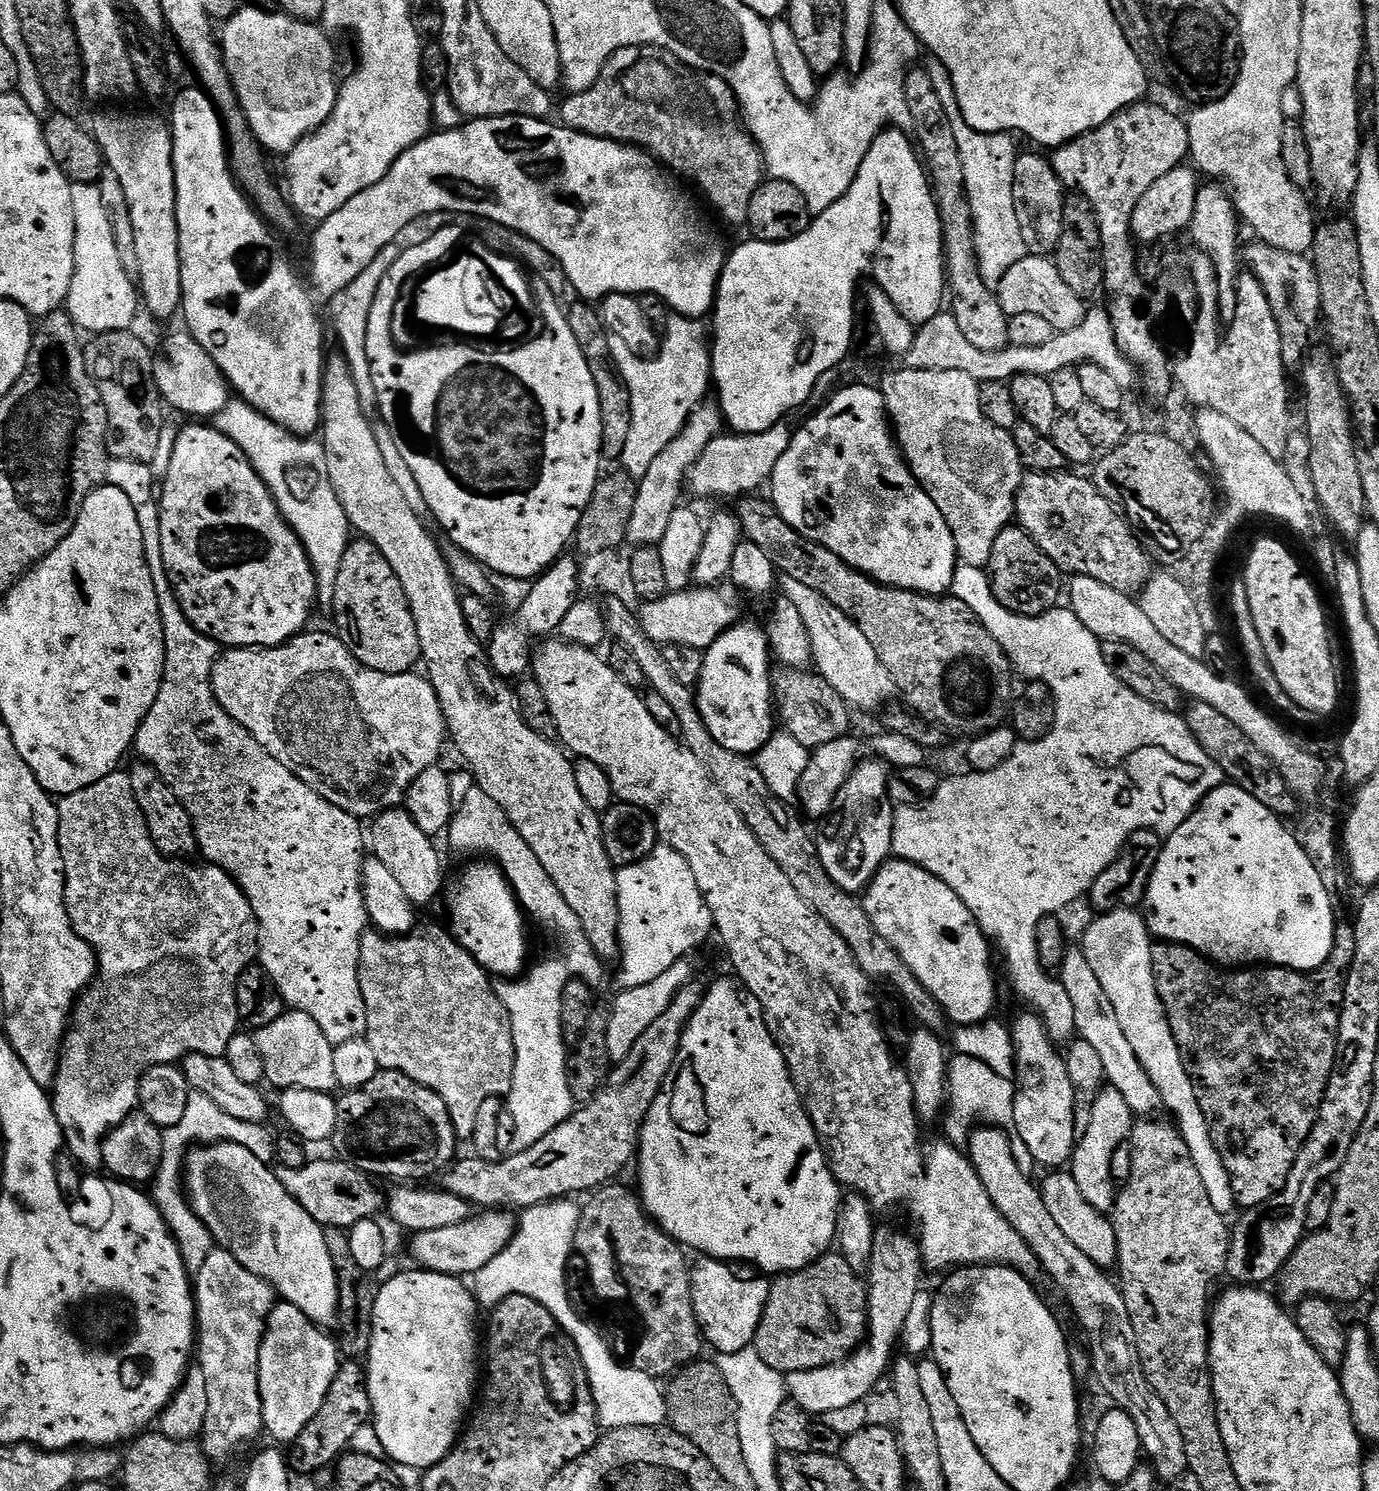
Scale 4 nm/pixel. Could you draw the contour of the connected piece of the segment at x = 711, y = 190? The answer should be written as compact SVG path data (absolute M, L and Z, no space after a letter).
M650 44L630 46L618 50L609 58L594 87L569 95L569 100L561 108L559 105L558 116L560 112L559 119L563 127L651 152L665 169L673 173L681 172L686 179L693 180L708 195L709 202L716 207L717 214L726 223L744 226L747 225L750 214L750 198L754 198L754 194L766 179L764 156L746 127L743 126L738 132L734 122L722 124L718 120L712 100L705 90L700 90L700 86L696 84L696 81L703 81L708 75L707 72L683 64L665 49Z

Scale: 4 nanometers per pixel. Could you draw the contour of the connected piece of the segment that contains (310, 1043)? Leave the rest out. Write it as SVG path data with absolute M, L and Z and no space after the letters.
M286 1010L282 1018L270 1022L270 1026L255 1029L258 1051L262 1053L265 1081L273 1084L276 1090L301 1088L302 1090L318 1090L319 1092L337 1091L334 1078L334 1046L326 1034L322 1034L322 1026L310 1018L310 1014Z

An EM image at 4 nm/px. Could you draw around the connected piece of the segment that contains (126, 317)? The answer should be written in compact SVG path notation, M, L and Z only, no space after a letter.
M73 184L72 205L74 206L74 278L68 291L66 311L77 328L88 334L131 329L132 319L136 316L136 302L138 306L138 288L133 277L122 266L122 258L118 258L118 242L114 242L114 226L110 226L110 214L106 214L106 205L102 203L99 187L96 184Z

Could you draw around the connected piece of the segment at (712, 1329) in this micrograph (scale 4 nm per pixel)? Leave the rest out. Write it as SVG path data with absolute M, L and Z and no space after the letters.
M700 1258L691 1265L692 1274L692 1298L694 1302L695 1327L699 1335L708 1339L712 1348L717 1348L725 1357L734 1354L743 1348L753 1347L756 1339L756 1331L762 1322L762 1314L766 1310L768 1301L768 1289L770 1280L767 1275L753 1274L751 1271L739 1272L739 1267L733 1266L726 1260L713 1260L711 1258Z

